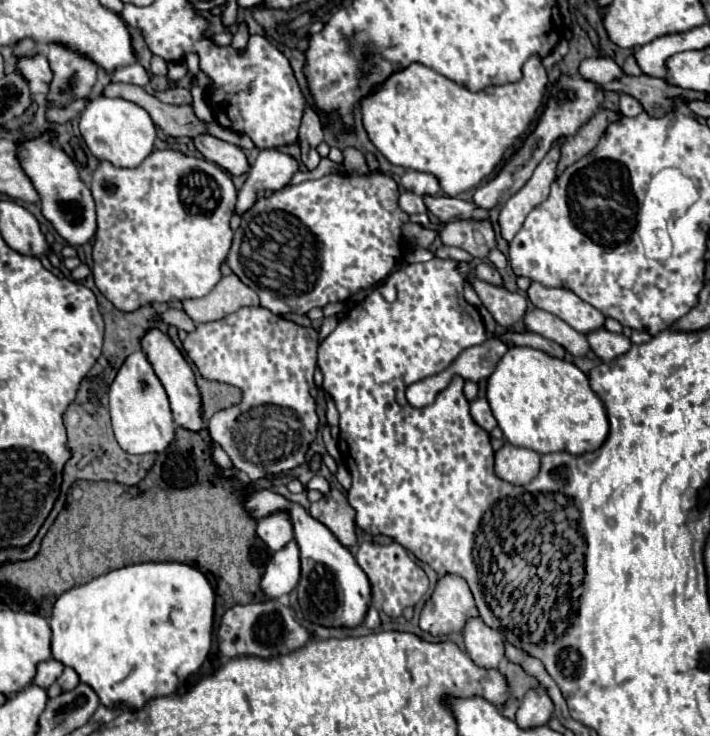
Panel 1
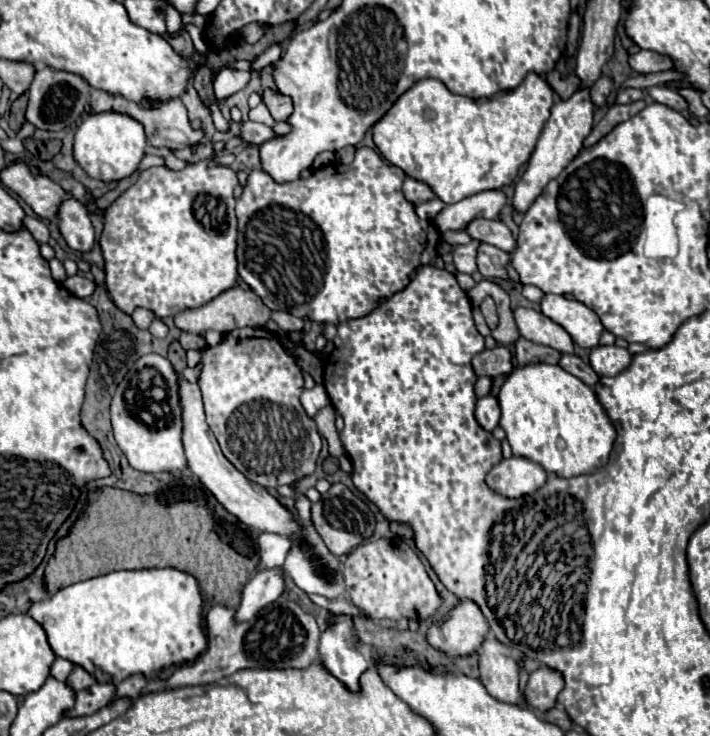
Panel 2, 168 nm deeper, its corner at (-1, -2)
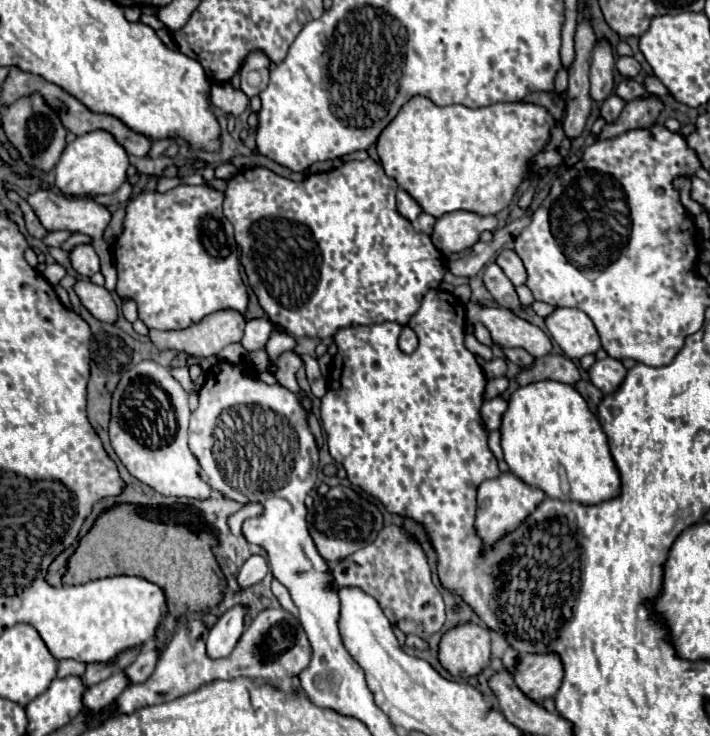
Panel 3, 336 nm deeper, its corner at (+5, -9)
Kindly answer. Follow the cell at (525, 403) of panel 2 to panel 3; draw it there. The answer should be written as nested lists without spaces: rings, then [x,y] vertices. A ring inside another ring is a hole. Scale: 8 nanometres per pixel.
[[[536,381],[526,387],[518,387],[508,399],[508,409],[502,415],[500,433],[504,461],[508,463],[510,471],[524,483],[542,489],[548,497],[594,505],[620,493],[620,475],[608,449],[608,437],[604,435],[602,425],[596,421],[582,395],[572,385],[560,381]]]

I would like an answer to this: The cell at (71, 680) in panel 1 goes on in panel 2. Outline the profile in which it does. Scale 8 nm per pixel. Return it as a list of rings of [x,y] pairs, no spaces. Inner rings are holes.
[[[76,666],[74,672],[72,672],[70,678],[68,678],[68,684],[70,684],[74,690],[84,690],[84,688],[92,686],[94,682],[96,682],[94,676],[92,676],[90,672],[86,672],[82,666]]]

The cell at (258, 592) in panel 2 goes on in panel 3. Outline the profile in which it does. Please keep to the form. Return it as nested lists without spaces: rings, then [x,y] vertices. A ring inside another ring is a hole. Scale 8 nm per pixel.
[[[238,603],[232,609],[228,609],[224,615],[218,617],[216,625],[210,629],[208,643],[206,643],[208,655],[212,659],[226,657],[234,649],[234,645],[238,643],[240,635],[246,629],[244,627],[244,617],[246,615],[248,615],[248,605]]]

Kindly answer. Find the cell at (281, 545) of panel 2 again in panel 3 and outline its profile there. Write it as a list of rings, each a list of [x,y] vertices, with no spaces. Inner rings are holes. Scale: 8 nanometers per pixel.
[[[252,555],[240,569],[238,573],[238,583],[240,587],[250,587],[254,583],[260,583],[266,575],[270,573],[270,567],[268,567],[268,557],[264,555]]]

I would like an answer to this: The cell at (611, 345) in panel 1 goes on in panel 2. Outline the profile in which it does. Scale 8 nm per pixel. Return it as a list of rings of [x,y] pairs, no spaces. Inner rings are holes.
[[[596,346],[590,352],[590,364],[598,376],[616,376],[632,362],[628,350],[618,346]]]

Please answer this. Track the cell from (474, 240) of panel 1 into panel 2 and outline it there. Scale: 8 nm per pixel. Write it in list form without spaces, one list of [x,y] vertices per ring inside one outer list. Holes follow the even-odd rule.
[[[482,244],[478,250],[478,270],[484,278],[494,280],[510,280],[506,266],[510,264],[510,254],[502,252],[500,248],[494,248],[490,244]]]

